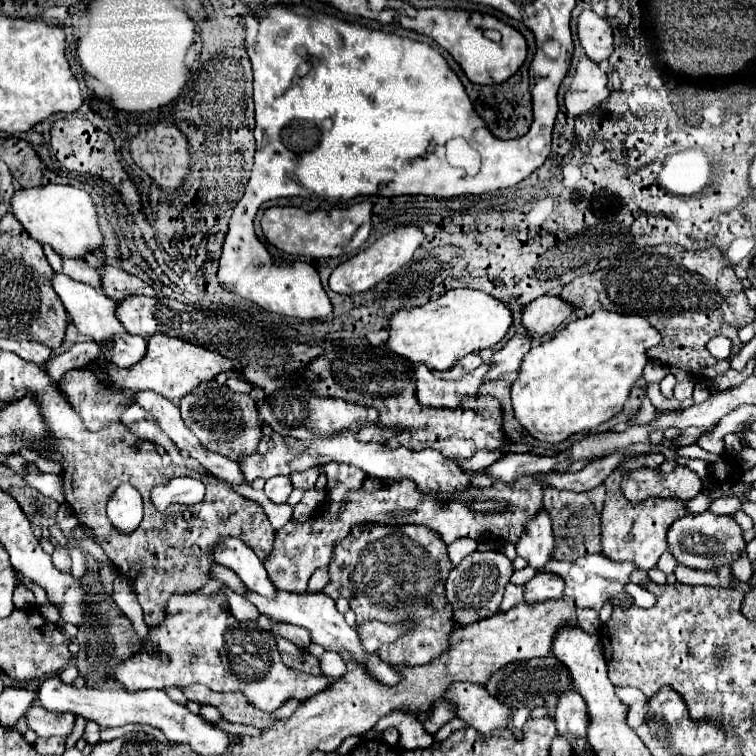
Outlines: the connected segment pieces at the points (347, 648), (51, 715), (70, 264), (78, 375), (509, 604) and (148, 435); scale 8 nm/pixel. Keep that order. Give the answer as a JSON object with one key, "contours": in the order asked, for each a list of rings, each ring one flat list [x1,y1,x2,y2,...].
{"contours":[[[279,590,277,598,273,598,273,600,249,592,249,594,247,594,247,600,253,602,253,604,257,606,257,610,259,610,261,614,265,614,267,618,273,618,273,620,279,620,279,622,287,622,287,624,295,624,295,626,307,628,307,630,311,632,311,642,313,642,313,644,319,644,319,646,323,646,325,650,331,650,331,652,337,652,337,654,349,652,351,660,353,660,357,666,365,668,365,672,367,672,373,680,377,680,379,684,383,684,383,686,395,686,395,684,399,684,399,680,401,680,399,672,397,672,391,664,383,662,377,654,369,654,369,652,361,646,361,640,359,640,359,636,357,636,357,630,351,628,351,626,345,622,343,614,337,612,335,600,329,598,329,596,325,596,323,592,315,592,315,594,295,594,295,592,283,592,283,590]],[[37,704,27,710,25,718,27,718,29,728,41,738,49,738,49,736,67,738,75,728,75,714,71,714,71,712,49,712]],[[63,258,63,272,67,276,71,276,73,280,81,280,81,282,87,282,87,284,99,288,99,272,95,268,91,268,85,260]],[[155,334,149,338,149,348,147,356,131,366,131,368,117,368,111,364,103,366,109,374,109,386,103,386,95,374,91,372,91,366,85,366,83,370,77,372,67,372,65,378,59,382,63,392,67,394,67,400,71,406,81,414,83,424,87,430,103,430,111,422,120,420,121,414,127,407,127,404,133,402,133,394,139,390,153,390,167,400,181,400,183,396,191,394,201,382,213,380,221,372,233,372,235,364,211,350,205,350,197,344,191,344,181,338,169,338,165,334]],[[507,584,507,588,505,588,505,598,503,598,503,604,501,604,501,610,505,612,505,610,513,608,515,604,523,602,523,592,525,592,525,588,523,588,523,586]],[[141,420,137,424,131,426,131,430,141,438,141,440,149,440,149,442,155,442,157,446,163,446,165,452,171,456,171,462,173,466,185,466,186,468,191,468,196,472,210,476,210,472,204,472,201,464,193,458,188,458,188,460,183,460,181,454,179,454,179,448,175,446,175,442,157,426,157,422,151,422,151,420]]]}

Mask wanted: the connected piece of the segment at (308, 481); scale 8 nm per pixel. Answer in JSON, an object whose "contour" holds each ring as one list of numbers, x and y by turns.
{"contour":[[311,468,311,470,305,470,305,472,295,472,295,474,291,474,293,488,299,488,303,492,313,490,317,476,319,476,319,470,317,468]]}

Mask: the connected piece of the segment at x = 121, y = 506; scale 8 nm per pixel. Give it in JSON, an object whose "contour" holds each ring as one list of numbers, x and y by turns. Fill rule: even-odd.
{"contour":[[121,484,107,502,107,518,119,534,133,534,143,520,141,494,131,484]]}

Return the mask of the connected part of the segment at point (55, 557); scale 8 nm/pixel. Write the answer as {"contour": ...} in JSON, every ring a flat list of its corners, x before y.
{"contour":[[61,548,56,549,55,553,52,554,52,562,62,572,70,572,71,570,71,558,68,552]]}

